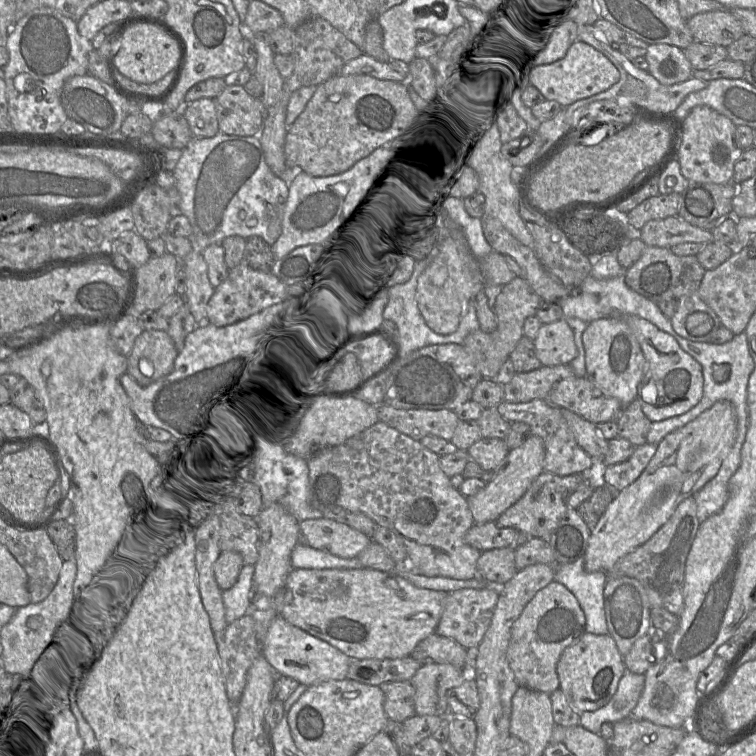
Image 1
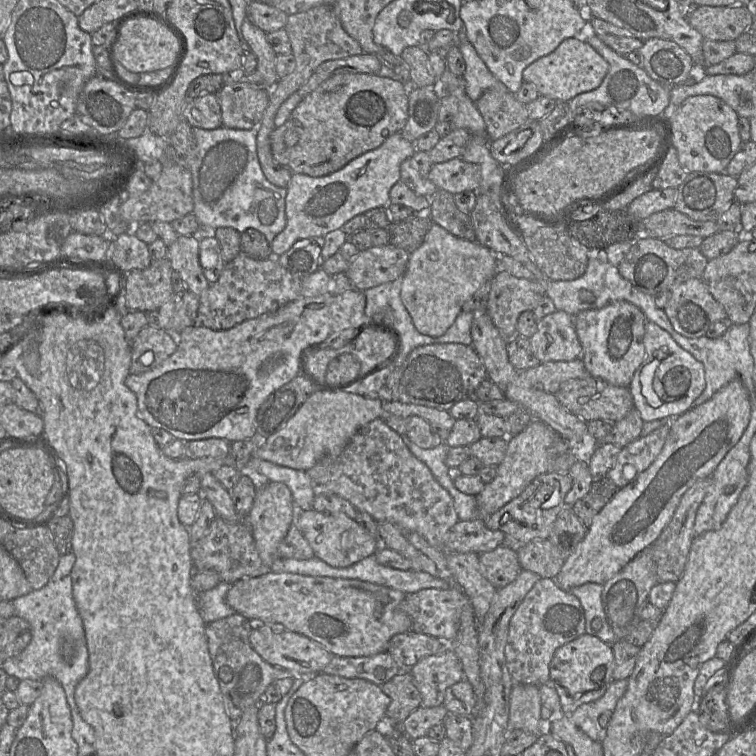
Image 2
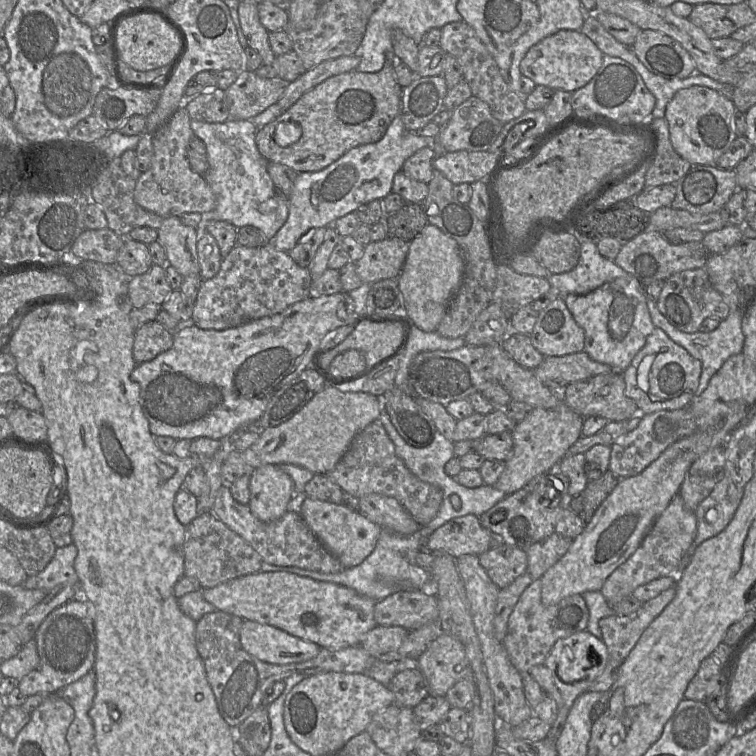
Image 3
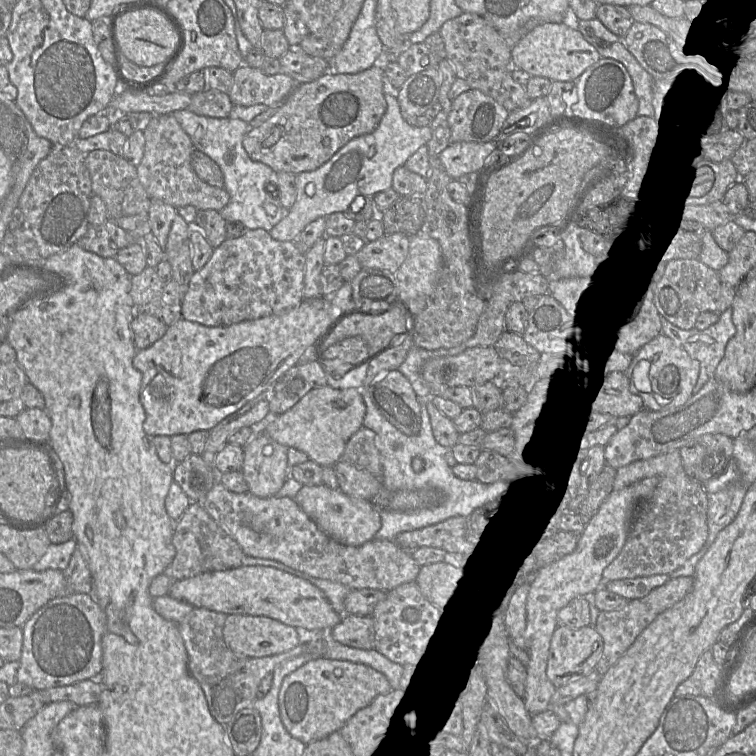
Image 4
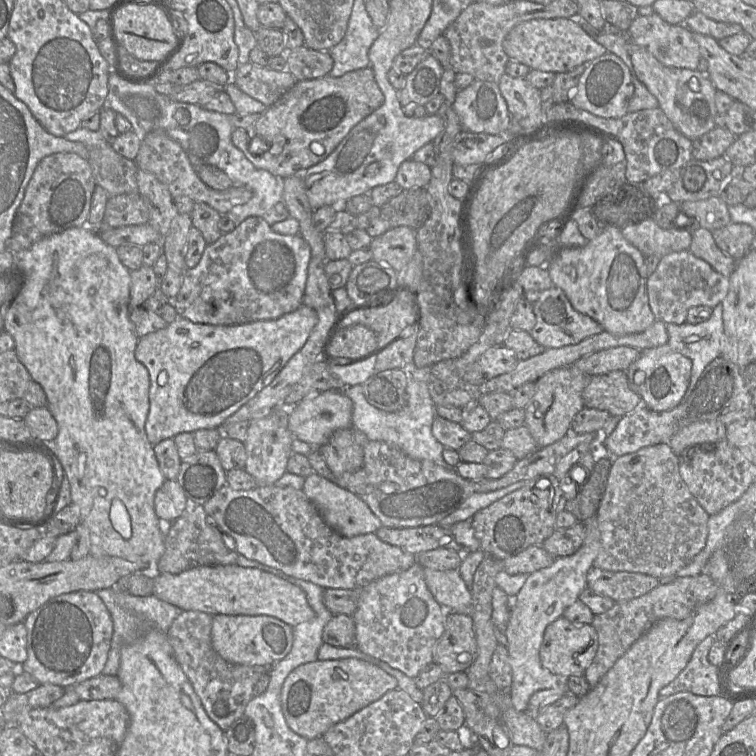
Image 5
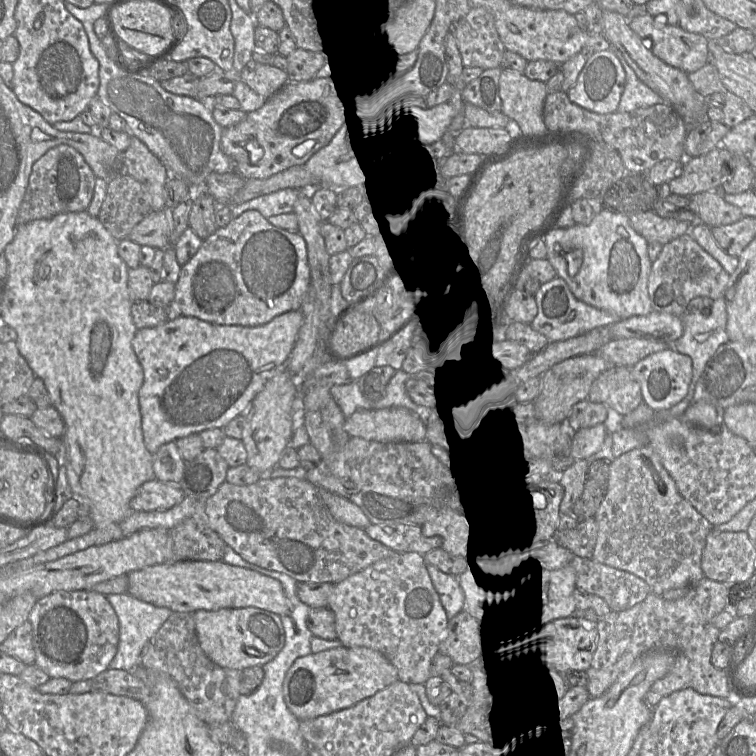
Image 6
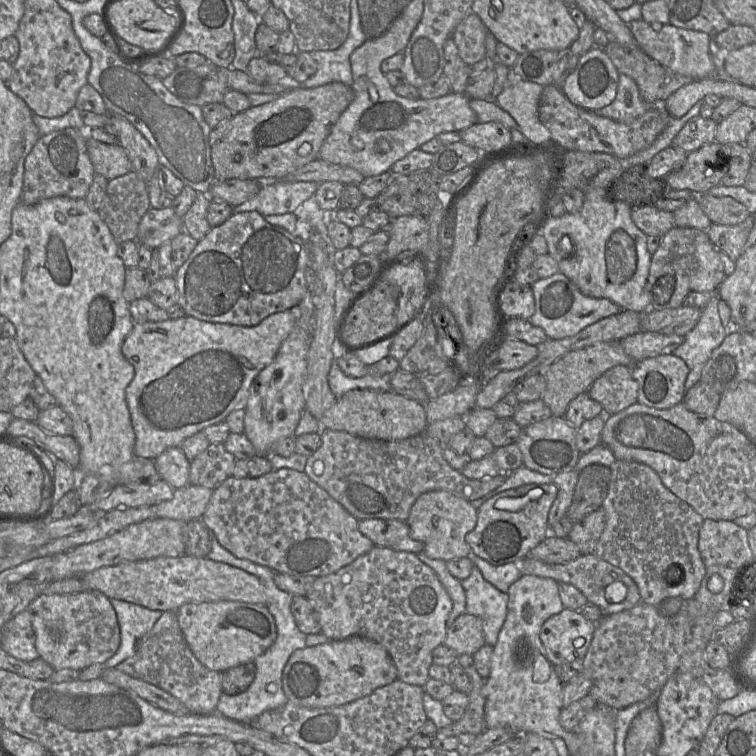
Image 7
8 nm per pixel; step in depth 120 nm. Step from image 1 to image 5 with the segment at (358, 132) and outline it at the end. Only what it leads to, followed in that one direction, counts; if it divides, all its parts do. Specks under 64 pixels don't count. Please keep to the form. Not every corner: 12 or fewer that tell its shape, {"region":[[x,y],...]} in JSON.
{"region":[[370,66],[297,81],[231,140],[302,175],[384,95]]}

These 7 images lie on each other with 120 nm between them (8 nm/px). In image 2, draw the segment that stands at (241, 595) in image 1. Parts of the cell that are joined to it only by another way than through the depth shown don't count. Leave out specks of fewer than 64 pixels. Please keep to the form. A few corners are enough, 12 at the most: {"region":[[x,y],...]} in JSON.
{"region":[[230,583],[197,594],[206,624],[236,613],[226,602]]}

